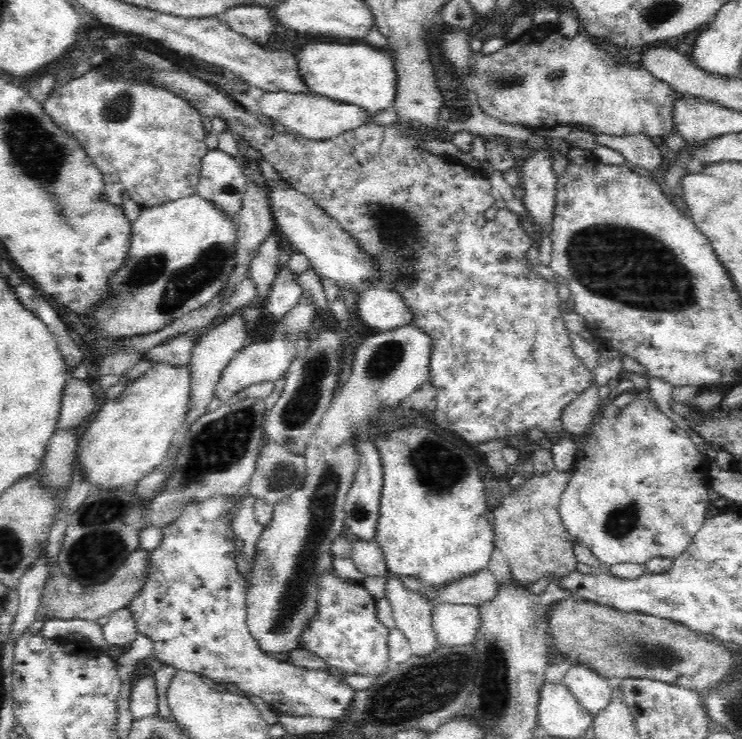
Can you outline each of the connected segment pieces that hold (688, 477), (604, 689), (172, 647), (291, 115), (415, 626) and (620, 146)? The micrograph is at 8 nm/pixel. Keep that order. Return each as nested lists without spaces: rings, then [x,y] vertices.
[[[637,389],[636,394],[635,399],[621,409],[620,414],[616,418],[603,418],[599,416],[595,418],[592,428],[585,435],[588,440],[577,458],[577,464],[574,466],[576,471],[572,473],[571,479],[564,489],[558,507],[560,518],[571,538],[581,546],[588,547],[599,563],[609,566],[620,563],[646,565],[650,560],[657,557],[676,559],[677,556],[680,556],[691,545],[692,539],[695,538],[696,533],[706,522],[706,514],[708,514],[708,507],[710,505],[708,487],[701,485],[702,475],[700,474],[700,468],[704,468],[704,464],[708,460],[704,460],[702,453],[698,451],[698,447],[690,439],[690,436],[682,428],[678,428],[666,414],[663,414],[658,409],[648,389]]]
[[[571,663],[562,682],[593,717],[610,704],[612,689],[608,679],[584,664]]]
[[[238,494],[236,495],[214,495],[208,497],[202,502],[190,501],[185,504],[182,514],[178,520],[175,520],[167,527],[162,527],[162,538],[159,542],[158,548],[149,552],[147,579],[140,592],[129,602],[129,609],[136,621],[137,632],[147,636],[154,645],[153,655],[156,656],[160,662],[165,666],[173,666],[177,670],[190,671],[198,673],[199,675],[208,676],[213,681],[223,684],[236,684],[238,688],[248,695],[259,696],[272,706],[272,709],[278,714],[286,714],[290,716],[318,716],[322,718],[340,719],[342,716],[348,714],[352,698],[354,698],[355,690],[344,681],[344,676],[340,679],[339,675],[331,675],[330,668],[321,669],[308,669],[288,663],[288,661],[279,661],[267,655],[261,646],[258,646],[256,639],[251,635],[247,625],[247,587],[246,578],[244,574],[240,573],[236,564],[236,548],[234,547],[234,540],[236,535],[230,527],[230,522],[234,520],[234,508],[237,506]]]
[[[268,92],[259,99],[261,111],[273,122],[282,124],[287,132],[296,132],[298,135],[312,140],[326,140],[336,138],[343,132],[362,127],[369,122],[369,112],[360,106],[346,104],[314,92]]]
[[[394,573],[385,582],[385,597],[392,607],[397,628],[406,635],[413,654],[432,654],[440,646],[431,623],[433,604],[421,592],[405,588],[400,576]]]
[[[597,133],[596,144],[617,150],[625,160],[636,166],[642,166],[649,172],[654,172],[662,164],[662,155],[658,146],[652,142],[652,137],[645,134],[628,136],[612,136],[611,134]]]

